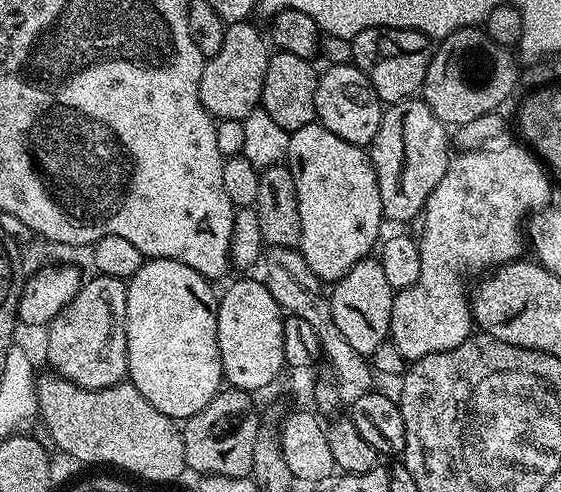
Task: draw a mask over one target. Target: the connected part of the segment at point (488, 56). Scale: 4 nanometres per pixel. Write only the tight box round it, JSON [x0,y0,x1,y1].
[423,26,518,128]

